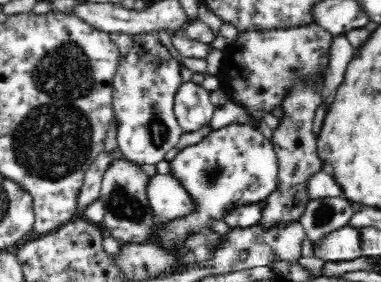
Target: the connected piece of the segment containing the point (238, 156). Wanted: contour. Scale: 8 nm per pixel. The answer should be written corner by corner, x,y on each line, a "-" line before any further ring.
235,123
211,132
209,136
205,136
195,146
183,148
170,161
170,170
171,175
185,187
187,195
195,203
195,210
181,216
182,218
159,224
156,236
149,240
149,244
157,245
157,247
161,247
161,249
165,249
165,251
174,255
180,253
180,248
184,245
185,239
213,231
213,222
223,221
228,212
234,211
235,208
258,204
261,200
265,200
276,189
279,166
274,144
271,140
251,125

